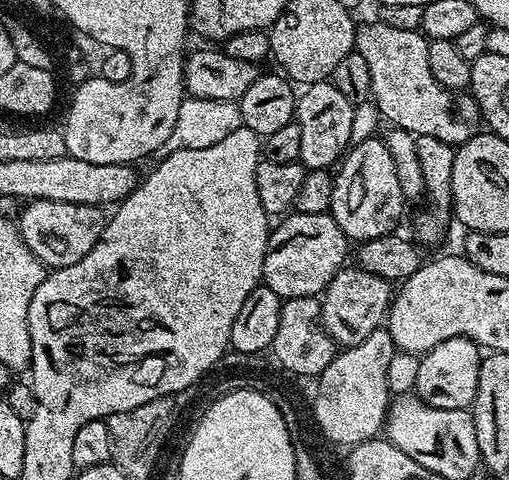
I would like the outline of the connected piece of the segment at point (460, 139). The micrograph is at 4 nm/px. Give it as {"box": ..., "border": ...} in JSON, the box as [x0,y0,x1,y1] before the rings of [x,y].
{"box":[354,23,481,147],"border":[[[382,23],[375,25],[360,24],[355,31],[354,52],[365,59],[366,66],[369,67],[369,83],[371,84],[371,97],[375,105],[379,108],[379,113],[394,128],[404,129],[415,134],[416,137],[432,137],[441,139],[453,147],[464,145],[470,137],[474,137],[481,129],[481,118],[479,108],[474,97],[463,95],[459,101],[459,113],[455,113],[455,101],[452,94],[437,79],[433,79],[433,71],[429,71],[429,47],[427,38],[422,32],[410,29],[401,31],[401,27],[389,27]]]}

